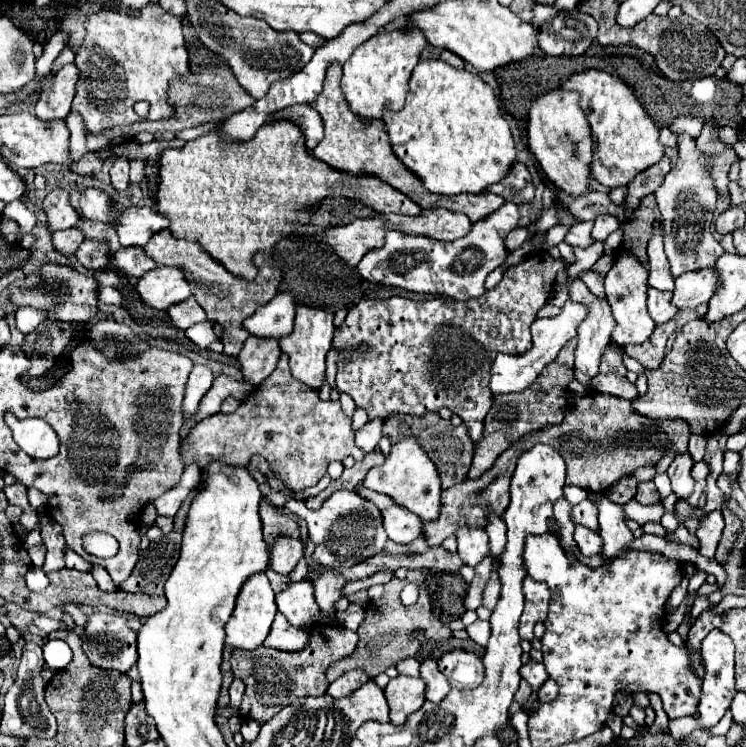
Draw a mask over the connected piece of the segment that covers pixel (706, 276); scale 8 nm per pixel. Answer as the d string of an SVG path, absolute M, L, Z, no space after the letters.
M703 268L697 272L687 272L675 278L675 292L673 304L683 308L697 308L711 300L711 296L719 290L719 270L717 268Z

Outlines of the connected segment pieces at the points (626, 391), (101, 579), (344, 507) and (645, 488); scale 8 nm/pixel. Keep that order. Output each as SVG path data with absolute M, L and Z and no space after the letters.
M597 374L595 378L591 378L591 388L595 392L611 394L611 396L625 398L625 400L635 400L637 398L635 384L631 384L627 378L615 376L615 374Z
M93 566L93 570L91 570L91 574L93 574L93 578L97 580L97 584L99 584L99 588L101 590L107 590L107 592L113 592L117 586L113 584L113 580L111 580L111 576L105 572L105 570L101 570L101 568L95 568Z
M345 490L335 492L329 500L325 500L321 504L319 510L309 510L303 500L293 500L293 498L287 500L285 506L295 516L305 520L309 538L317 544L313 556L315 556L315 560L321 560L321 564L329 564L333 568L337 568L337 566L351 568L351 566L365 562L367 558L379 554L387 542L379 508L373 502L363 500L355 492L345 492Z
M651 480L649 482L639 482L639 490L637 490L635 500L641 502L641 504L657 504L657 502L661 502L659 494L657 494L657 488L655 488L655 484Z

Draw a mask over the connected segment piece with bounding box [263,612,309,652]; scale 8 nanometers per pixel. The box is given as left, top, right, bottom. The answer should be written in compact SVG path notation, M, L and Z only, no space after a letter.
M277 612L275 614L275 622L271 626L271 632L265 638L263 646L275 648L275 650L283 650L283 652L297 652L297 650L305 648L307 642L309 642L307 628L295 628L295 626L291 626L285 620L285 616L281 616Z

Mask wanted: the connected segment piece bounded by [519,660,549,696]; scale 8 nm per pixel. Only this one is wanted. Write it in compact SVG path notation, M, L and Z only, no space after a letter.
M531 660L531 662L523 664L519 672L521 672L521 678L525 678L525 680L531 684L531 688L533 688L533 696L535 696L537 688L549 678L549 674L547 674L543 662L533 662L533 660Z

